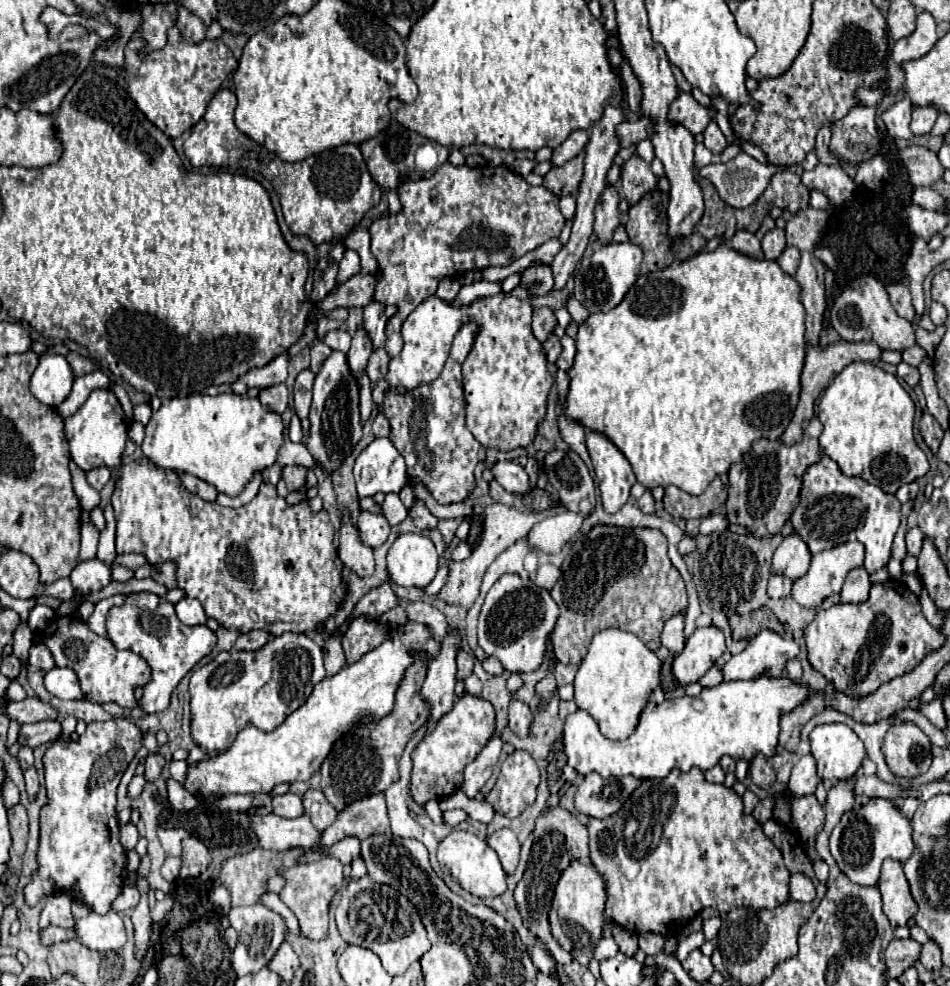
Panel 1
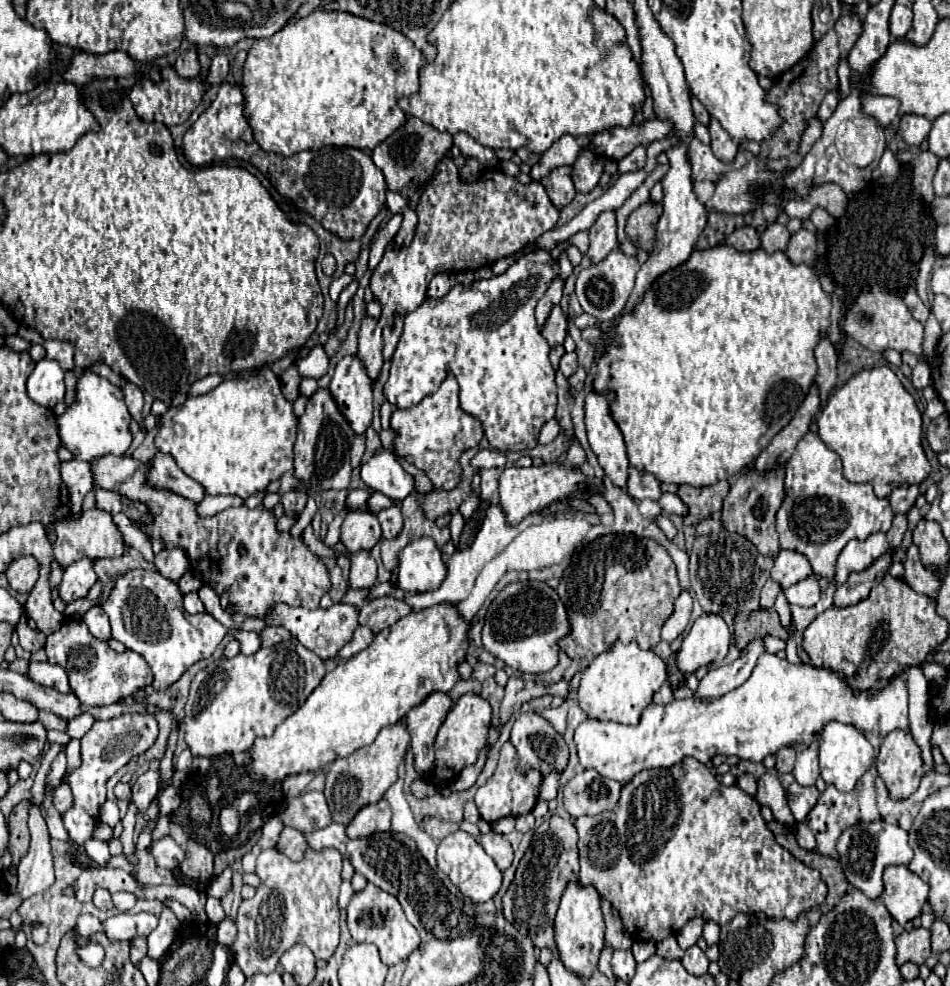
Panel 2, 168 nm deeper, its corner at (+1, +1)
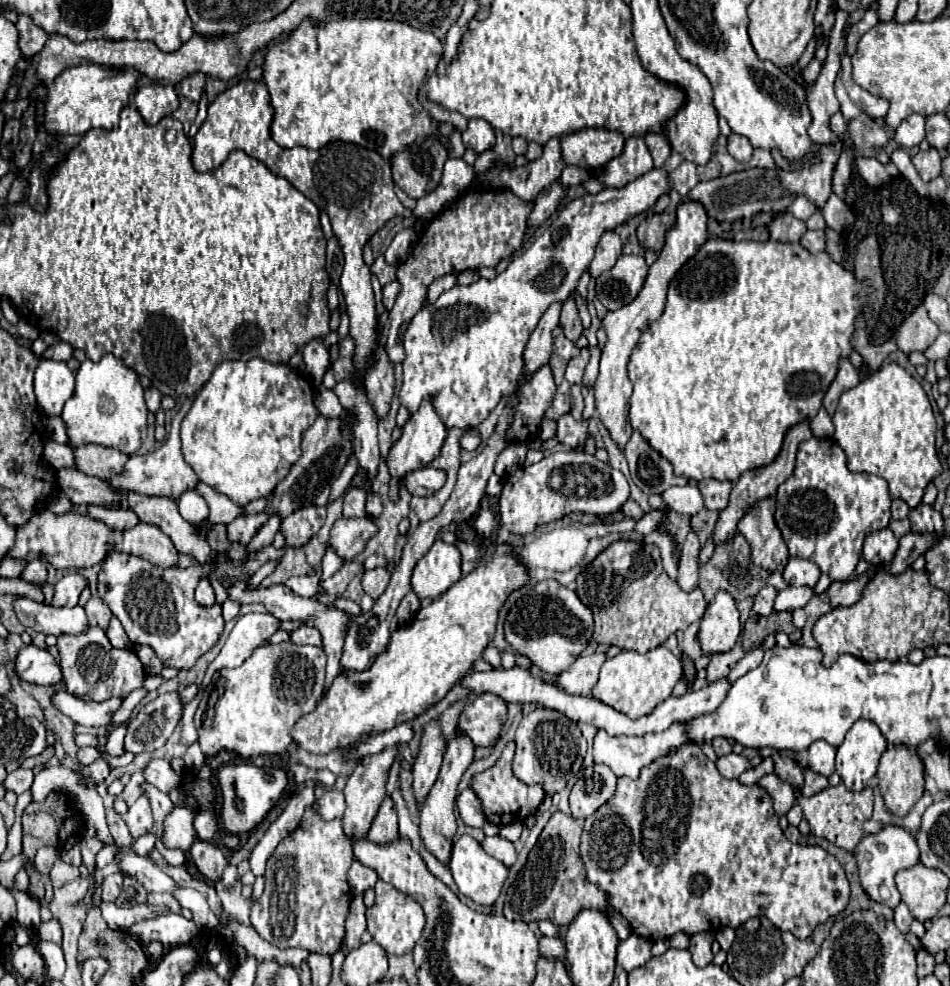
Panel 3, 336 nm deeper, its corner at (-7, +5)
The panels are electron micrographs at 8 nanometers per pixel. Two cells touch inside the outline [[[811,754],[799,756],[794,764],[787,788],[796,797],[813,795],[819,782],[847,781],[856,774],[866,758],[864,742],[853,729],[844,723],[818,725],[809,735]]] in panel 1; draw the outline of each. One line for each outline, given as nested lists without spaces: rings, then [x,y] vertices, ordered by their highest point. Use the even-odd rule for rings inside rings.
[[[844,723],[818,725],[809,739],[821,782],[847,781],[866,758],[864,742]]]
[[[813,755],[799,756],[799,761],[794,764],[789,783],[787,783],[790,793],[796,797],[813,795],[819,782],[821,779],[817,775],[817,761],[813,759]]]

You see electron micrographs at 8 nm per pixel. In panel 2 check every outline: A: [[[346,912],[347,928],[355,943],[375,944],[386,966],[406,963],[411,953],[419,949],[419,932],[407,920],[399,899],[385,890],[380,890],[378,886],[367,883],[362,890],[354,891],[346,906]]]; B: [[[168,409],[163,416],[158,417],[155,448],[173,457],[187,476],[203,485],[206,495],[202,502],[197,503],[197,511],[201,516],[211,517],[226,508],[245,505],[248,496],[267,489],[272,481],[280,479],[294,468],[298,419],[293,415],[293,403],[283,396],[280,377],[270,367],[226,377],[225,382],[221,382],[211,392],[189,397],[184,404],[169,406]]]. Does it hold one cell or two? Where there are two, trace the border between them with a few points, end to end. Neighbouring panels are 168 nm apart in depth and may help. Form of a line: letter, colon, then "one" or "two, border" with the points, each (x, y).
A: one
B: two, border (206, 495), (235, 494), (244, 499)

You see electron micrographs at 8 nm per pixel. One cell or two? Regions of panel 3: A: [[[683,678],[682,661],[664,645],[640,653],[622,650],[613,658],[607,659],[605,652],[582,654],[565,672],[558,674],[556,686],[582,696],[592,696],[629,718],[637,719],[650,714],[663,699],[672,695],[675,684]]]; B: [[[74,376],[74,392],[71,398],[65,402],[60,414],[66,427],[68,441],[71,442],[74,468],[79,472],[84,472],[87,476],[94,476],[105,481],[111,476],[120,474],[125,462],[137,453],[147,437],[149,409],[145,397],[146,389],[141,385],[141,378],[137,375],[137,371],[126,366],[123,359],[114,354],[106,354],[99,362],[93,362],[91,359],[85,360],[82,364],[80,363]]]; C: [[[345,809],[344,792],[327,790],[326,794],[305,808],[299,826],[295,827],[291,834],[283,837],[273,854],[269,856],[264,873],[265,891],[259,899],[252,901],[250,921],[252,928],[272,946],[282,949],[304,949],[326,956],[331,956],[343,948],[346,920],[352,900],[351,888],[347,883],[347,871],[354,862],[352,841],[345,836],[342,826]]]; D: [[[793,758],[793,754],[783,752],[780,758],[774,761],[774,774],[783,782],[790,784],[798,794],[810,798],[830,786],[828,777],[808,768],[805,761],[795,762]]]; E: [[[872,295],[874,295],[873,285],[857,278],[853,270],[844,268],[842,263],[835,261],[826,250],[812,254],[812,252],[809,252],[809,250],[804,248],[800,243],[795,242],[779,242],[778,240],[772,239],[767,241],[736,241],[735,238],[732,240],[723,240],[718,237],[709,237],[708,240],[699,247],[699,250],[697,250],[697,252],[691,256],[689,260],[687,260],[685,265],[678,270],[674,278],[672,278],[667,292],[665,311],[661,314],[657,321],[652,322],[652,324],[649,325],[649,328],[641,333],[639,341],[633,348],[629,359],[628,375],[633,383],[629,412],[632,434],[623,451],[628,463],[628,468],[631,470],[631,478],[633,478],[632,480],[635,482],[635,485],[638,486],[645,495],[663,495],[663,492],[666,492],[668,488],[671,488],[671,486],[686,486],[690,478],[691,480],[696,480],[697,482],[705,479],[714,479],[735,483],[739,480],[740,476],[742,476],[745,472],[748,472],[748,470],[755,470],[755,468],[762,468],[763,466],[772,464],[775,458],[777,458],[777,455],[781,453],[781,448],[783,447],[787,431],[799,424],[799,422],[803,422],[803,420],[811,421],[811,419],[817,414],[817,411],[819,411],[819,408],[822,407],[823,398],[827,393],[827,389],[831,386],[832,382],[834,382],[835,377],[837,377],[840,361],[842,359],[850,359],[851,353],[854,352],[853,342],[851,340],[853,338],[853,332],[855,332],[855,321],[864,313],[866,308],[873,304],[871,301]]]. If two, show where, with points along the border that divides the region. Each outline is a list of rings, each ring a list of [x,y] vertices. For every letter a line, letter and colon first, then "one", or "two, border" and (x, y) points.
A: two, border (608, 659), (599, 668), (597, 681), (592, 688), (591, 695)
B: two, border (71, 445), (96, 443), (115, 447), (130, 456)
C: two, border (315, 801), (317, 812), (324, 819), (341, 819)
D: two, border (800, 762), (803, 784), (799, 792)
E: two, border (632, 429), (636, 429), (670, 463), (677, 474), (684, 475), (688, 479)

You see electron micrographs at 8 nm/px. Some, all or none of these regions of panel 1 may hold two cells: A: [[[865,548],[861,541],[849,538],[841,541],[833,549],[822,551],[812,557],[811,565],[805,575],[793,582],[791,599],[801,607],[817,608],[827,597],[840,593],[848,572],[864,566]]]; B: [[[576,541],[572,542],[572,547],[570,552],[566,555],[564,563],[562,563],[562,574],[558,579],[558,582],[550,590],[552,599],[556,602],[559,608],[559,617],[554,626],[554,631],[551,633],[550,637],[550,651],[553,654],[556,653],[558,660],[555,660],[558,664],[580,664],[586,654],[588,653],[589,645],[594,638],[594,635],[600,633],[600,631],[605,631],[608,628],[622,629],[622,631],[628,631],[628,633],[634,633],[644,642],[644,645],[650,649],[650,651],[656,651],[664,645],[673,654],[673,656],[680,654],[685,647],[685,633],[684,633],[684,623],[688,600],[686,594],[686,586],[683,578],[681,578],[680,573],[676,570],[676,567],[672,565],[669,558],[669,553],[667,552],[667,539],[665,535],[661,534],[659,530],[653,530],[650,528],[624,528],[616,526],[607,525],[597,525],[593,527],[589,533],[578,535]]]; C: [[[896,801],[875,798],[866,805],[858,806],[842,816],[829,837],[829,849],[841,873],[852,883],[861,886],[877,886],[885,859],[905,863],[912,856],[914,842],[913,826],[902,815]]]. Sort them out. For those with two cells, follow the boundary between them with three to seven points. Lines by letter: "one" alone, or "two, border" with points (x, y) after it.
A: one
B: two, border (683, 614), (677, 612), (663, 624), (659, 632), (661, 644)
C: one

